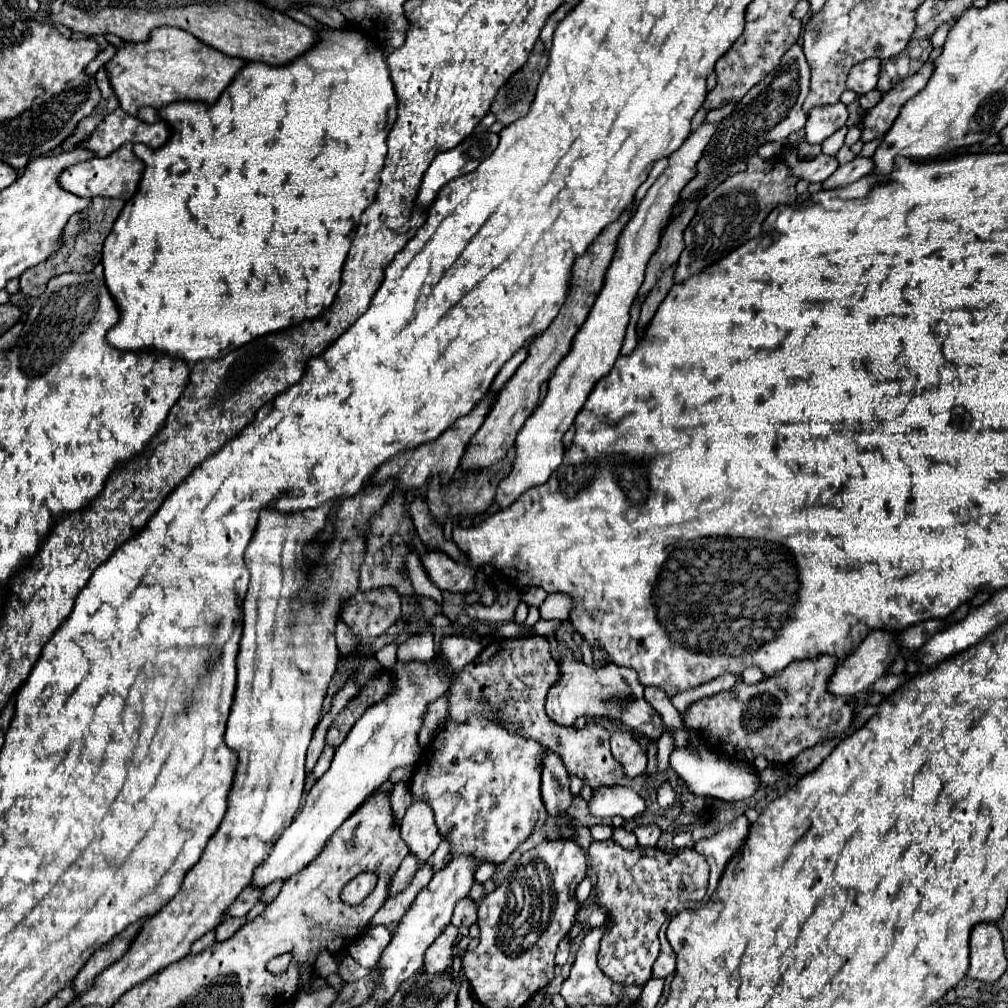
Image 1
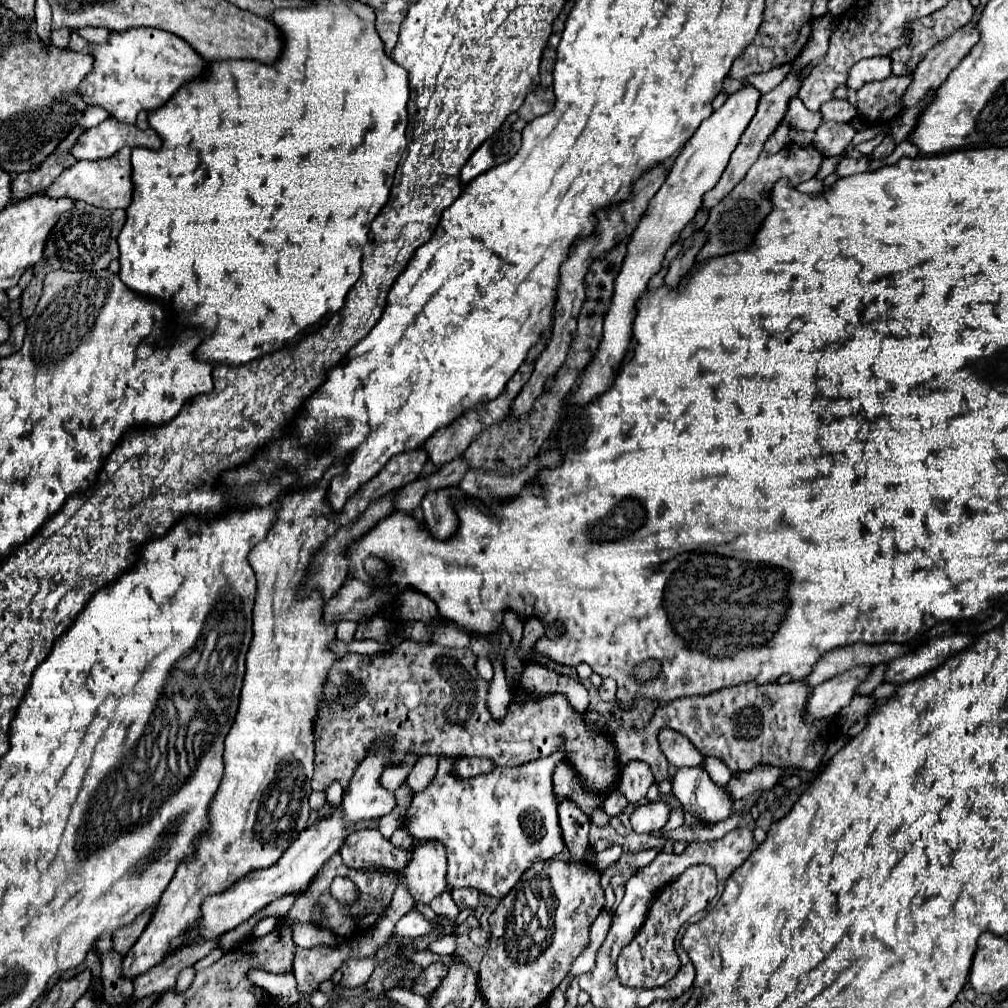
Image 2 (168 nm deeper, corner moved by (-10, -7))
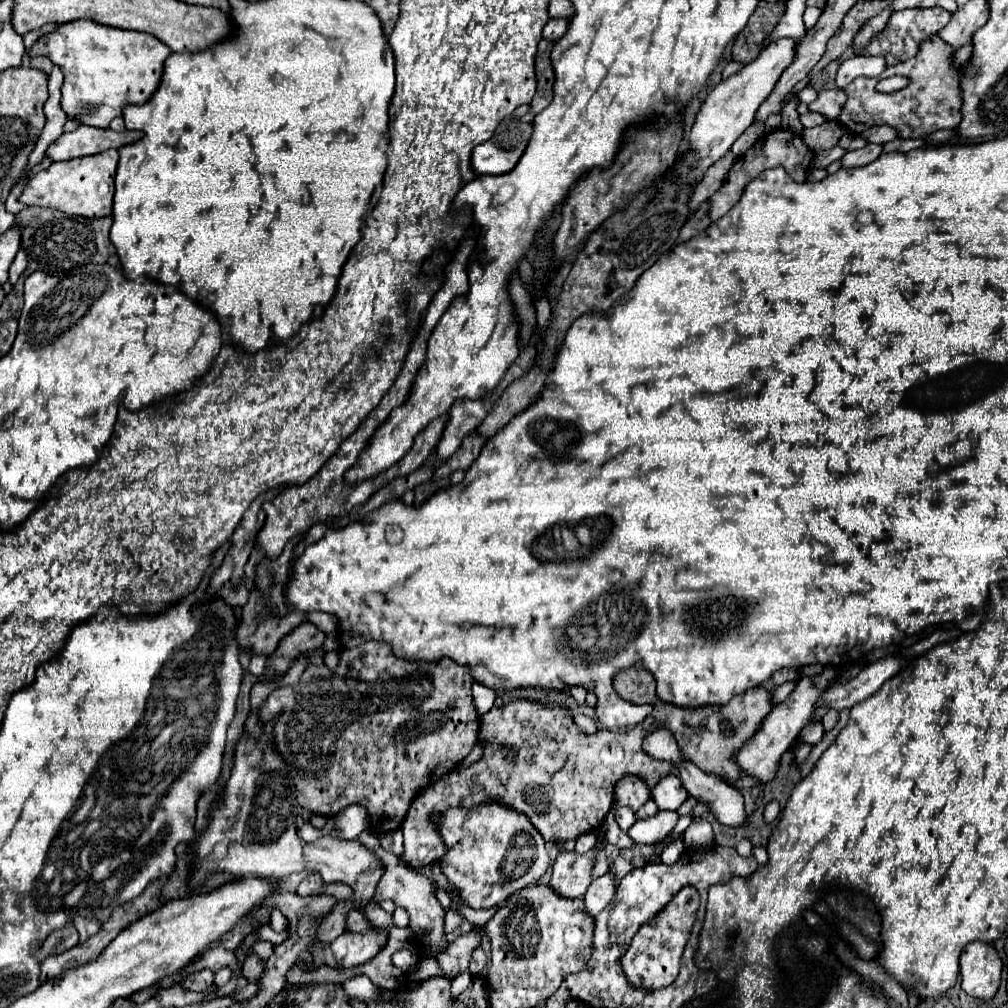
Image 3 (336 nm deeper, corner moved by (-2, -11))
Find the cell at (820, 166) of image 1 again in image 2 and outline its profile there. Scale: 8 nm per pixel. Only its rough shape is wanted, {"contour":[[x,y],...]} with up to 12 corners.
{"contour":[[871,155],[845,157],[837,165],[839,177],[869,169]]}

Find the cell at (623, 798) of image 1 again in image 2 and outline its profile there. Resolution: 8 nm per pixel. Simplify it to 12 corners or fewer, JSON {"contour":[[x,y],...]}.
{"contour":[[667,801],[635,809],[631,825],[635,833],[653,833],[669,821]]}

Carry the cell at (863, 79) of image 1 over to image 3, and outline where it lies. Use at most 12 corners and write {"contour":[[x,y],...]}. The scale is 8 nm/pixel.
{"contour":[[855,55],[837,71],[837,87],[845,89],[857,77],[879,77],[883,57]]}

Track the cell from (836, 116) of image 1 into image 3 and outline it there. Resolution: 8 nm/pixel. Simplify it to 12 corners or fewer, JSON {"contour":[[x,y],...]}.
{"contour":[[821,89],[809,111],[837,121],[847,97],[841,89]]}

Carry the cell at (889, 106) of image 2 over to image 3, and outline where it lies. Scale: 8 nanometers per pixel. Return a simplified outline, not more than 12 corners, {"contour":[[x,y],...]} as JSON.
{"contour":[[937,35],[919,55],[887,67],[909,85],[879,93],[879,79],[847,89],[839,121],[925,139],[961,121],[953,49]]}

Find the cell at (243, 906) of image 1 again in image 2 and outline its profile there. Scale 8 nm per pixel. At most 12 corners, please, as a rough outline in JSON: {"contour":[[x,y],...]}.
{"contour":[[219,939],[185,947],[135,977],[135,999],[175,985],[181,969],[209,955]]}

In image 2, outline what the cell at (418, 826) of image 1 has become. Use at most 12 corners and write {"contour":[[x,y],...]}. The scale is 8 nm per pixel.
{"contour":[[443,845],[415,847],[415,859],[397,873],[417,903],[447,889]]}

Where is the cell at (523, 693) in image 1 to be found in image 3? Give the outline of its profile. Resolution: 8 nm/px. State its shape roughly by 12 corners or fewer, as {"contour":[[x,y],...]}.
{"contour":[[367,641],[261,707],[299,805],[375,833],[479,739],[469,667]]}

